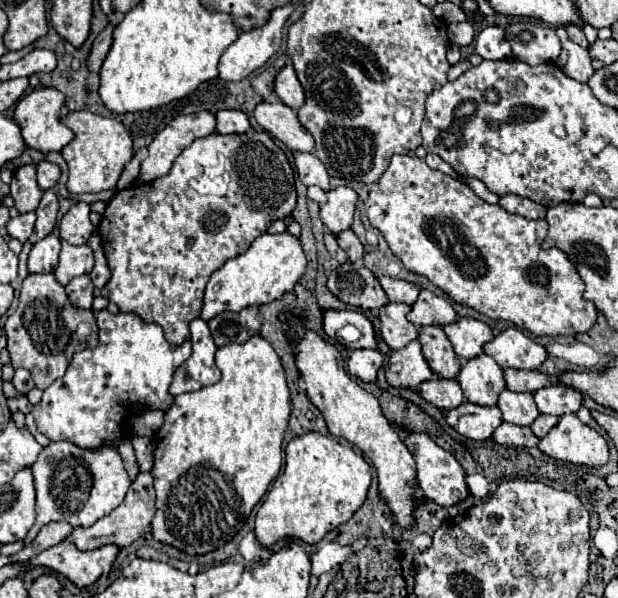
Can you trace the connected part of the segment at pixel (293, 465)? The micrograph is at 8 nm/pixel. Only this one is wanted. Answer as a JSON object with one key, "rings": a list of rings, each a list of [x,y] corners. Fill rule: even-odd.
{"rings":[[[315,431],[295,437],[285,449],[285,469],[279,473],[257,511],[255,537],[263,547],[271,547],[283,537],[295,537],[315,545],[329,531],[353,517],[363,505],[369,485],[369,465],[349,443],[343,445]]]}

